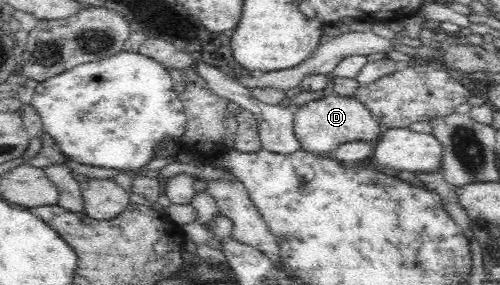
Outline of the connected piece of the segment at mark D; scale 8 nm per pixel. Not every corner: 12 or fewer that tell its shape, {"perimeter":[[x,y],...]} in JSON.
{"perimeter":[[325,94],[295,108],[300,148],[329,155],[383,132],[354,97]]}

